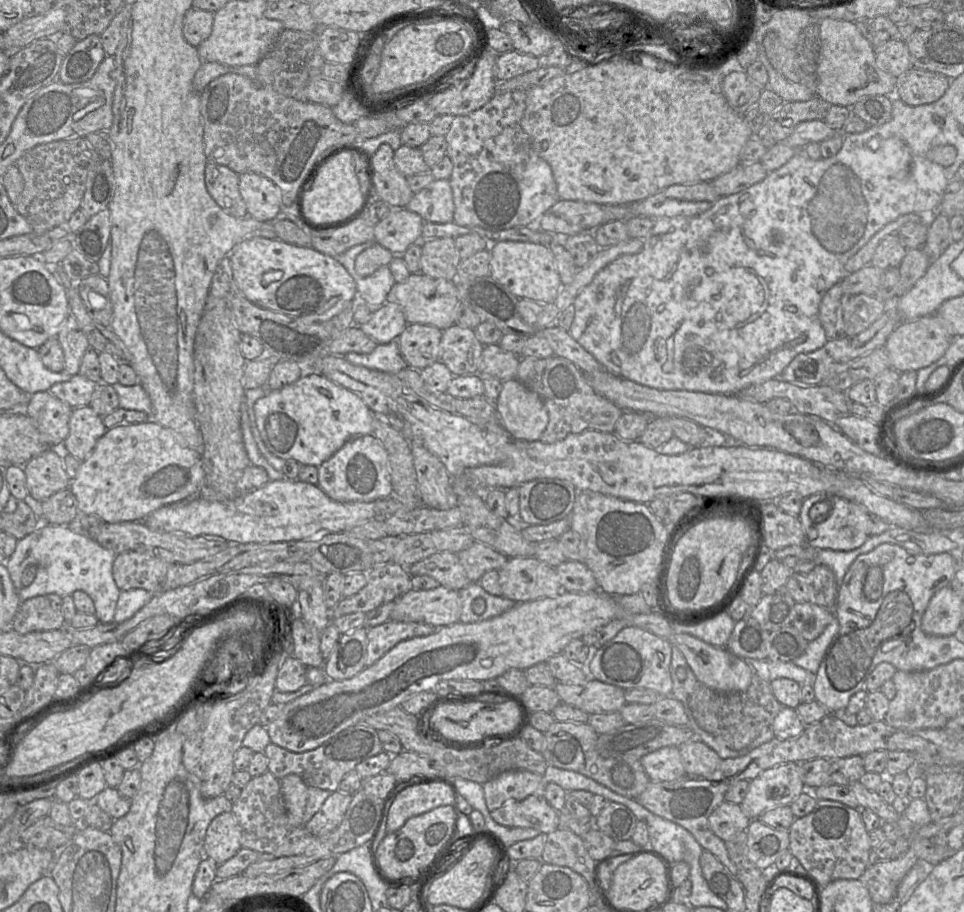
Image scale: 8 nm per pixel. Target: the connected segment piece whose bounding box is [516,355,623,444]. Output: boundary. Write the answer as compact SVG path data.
M553 355L544 359L521 358L516 379L537 393L548 411L549 422L539 439L546 444L585 431L613 433L617 421L623 414L620 408L593 390L583 371L571 361L559 356Z

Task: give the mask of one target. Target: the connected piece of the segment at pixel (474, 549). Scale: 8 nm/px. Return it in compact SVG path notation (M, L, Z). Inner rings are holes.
M479 542L457 555L471 583L477 583L489 571L500 570L508 561L503 554Z

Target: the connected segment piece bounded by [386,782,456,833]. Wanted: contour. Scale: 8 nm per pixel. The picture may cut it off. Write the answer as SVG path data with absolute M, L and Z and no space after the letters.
M419 783L401 790L394 797L386 822L386 832L399 830L414 816L443 805L454 805L450 787L444 783Z

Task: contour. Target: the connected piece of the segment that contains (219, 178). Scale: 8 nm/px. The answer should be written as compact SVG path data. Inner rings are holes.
M208 162L205 168L208 193L227 214L236 218L248 217L246 205L239 192L239 175L229 167Z

